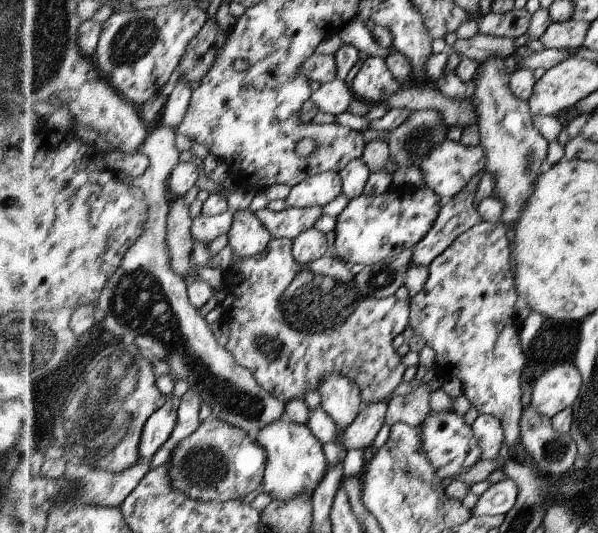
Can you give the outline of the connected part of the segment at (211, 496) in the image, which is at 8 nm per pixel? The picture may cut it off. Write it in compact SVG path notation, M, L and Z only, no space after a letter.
M210 417L201 423L197 432L182 440L178 447L173 449L169 459L172 483L177 491L183 491L198 501L243 500L245 496L264 486L269 457L266 447L252 439L248 432L226 420Z

